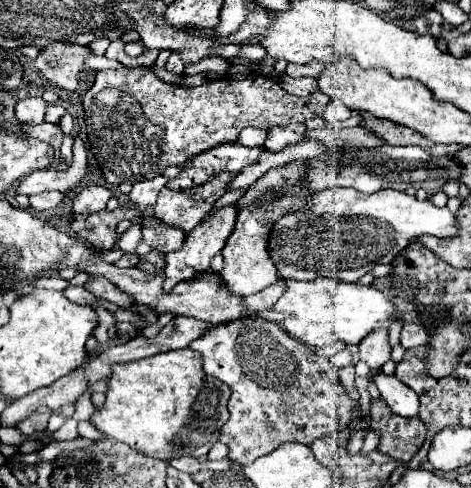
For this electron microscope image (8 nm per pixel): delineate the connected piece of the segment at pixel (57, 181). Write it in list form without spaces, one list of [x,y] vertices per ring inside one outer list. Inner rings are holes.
[[[79,137],[73,143],[73,165],[67,171],[33,171],[25,179],[21,179],[17,193],[35,195],[43,191],[61,191],[67,193],[75,189],[87,173],[87,159],[85,159],[85,145]]]

